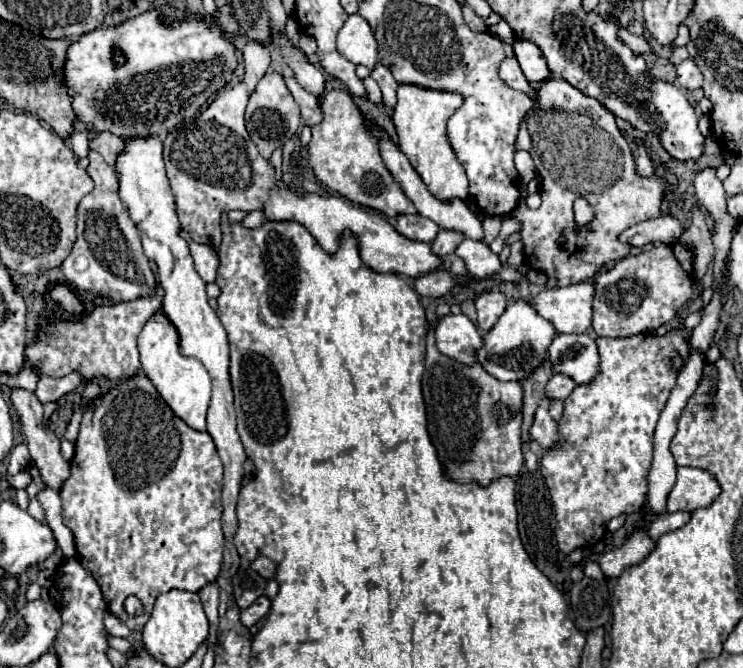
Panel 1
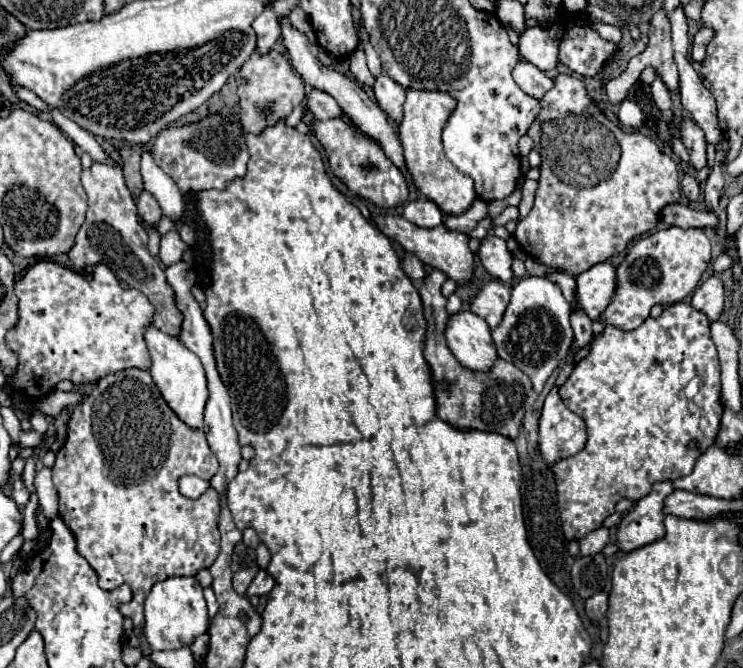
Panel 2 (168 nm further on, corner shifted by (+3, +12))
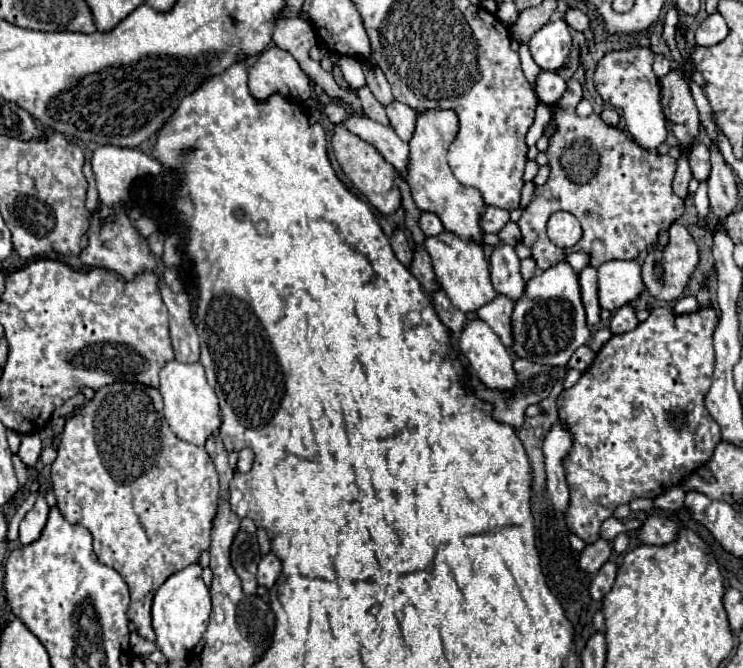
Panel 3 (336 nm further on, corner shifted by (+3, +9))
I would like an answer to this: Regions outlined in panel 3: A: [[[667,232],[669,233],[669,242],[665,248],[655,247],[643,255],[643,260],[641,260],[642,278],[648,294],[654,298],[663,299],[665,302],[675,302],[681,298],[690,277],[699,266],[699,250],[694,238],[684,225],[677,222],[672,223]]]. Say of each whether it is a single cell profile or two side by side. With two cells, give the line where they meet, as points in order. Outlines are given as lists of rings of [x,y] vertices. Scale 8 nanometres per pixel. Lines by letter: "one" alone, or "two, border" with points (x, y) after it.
A: one

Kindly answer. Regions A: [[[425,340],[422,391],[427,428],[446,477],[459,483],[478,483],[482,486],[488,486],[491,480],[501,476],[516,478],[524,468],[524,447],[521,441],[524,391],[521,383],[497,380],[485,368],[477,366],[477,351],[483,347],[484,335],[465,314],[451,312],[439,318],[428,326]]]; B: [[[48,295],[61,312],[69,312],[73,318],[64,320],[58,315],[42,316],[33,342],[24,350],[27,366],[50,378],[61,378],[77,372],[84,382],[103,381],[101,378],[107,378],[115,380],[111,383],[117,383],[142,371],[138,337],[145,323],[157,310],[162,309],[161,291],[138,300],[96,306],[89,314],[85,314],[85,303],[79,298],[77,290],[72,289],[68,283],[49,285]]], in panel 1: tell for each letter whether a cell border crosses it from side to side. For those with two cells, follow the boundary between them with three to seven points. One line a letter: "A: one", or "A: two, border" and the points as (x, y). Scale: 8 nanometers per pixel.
A: two, border (438, 321), (434, 330), (436, 347), (442, 353), (464, 365), (476, 366)
B: one

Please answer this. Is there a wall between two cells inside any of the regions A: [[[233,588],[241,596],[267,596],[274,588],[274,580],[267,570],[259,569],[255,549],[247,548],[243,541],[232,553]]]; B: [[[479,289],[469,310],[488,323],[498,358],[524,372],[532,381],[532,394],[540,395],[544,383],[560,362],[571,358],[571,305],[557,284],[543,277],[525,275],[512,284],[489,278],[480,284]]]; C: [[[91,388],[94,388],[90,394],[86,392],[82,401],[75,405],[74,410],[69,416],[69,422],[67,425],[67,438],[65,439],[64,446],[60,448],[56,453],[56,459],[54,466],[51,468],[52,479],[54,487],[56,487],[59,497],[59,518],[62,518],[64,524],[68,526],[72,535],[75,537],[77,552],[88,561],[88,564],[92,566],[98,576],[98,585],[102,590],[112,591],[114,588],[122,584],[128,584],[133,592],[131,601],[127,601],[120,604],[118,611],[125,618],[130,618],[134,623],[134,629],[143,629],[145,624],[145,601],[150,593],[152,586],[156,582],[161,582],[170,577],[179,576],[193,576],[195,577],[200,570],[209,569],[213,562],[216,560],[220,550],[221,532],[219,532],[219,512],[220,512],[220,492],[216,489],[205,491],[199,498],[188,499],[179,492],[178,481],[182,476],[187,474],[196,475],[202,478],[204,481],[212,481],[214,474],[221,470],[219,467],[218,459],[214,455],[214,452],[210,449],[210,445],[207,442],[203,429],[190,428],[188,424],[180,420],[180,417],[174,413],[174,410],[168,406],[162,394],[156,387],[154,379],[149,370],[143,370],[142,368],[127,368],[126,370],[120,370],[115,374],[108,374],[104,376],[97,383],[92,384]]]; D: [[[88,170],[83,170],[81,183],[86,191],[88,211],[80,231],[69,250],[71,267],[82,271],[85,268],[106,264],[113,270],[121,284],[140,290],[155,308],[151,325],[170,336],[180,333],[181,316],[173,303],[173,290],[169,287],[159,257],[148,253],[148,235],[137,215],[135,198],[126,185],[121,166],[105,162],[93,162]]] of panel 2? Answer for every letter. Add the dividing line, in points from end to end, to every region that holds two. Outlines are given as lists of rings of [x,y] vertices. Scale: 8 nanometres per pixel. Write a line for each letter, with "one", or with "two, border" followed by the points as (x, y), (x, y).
A: two, border (259, 569), (245, 589), (245, 595)
B: two, border (511, 284), (510, 297), (505, 310), (499, 323), (491, 329)
C: one
D: one

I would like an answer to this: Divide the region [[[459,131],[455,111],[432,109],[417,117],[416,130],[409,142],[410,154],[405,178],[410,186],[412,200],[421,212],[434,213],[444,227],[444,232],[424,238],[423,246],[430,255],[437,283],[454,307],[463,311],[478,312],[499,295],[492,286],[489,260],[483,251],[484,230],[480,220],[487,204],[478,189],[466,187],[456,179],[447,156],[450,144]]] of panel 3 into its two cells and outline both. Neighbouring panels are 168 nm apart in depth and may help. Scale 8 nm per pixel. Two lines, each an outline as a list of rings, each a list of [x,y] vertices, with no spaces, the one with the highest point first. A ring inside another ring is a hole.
[[[432,109],[417,117],[416,130],[409,142],[410,154],[405,178],[410,186],[412,200],[421,212],[434,213],[444,230],[464,241],[482,243],[484,230],[480,220],[487,204],[478,189],[466,187],[456,179],[450,169],[447,156],[450,144],[459,131],[459,120],[455,111]]]
[[[448,231],[434,237],[424,238],[423,246],[430,255],[437,283],[452,302],[454,307],[463,311],[478,312],[480,307],[490,303],[499,295],[492,286],[489,260],[483,251],[483,245],[473,241],[464,241]]]

